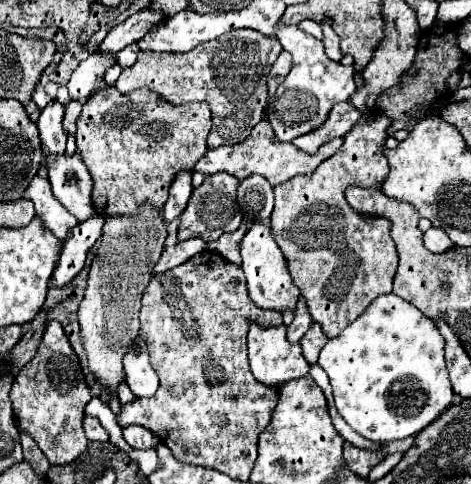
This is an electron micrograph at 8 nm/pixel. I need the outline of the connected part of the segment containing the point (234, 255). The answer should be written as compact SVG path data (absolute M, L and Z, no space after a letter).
M242 224L236 232L232 232L232 234L224 234L224 236L220 236L218 240L210 242L208 248L214 250L214 252L218 252L220 256L228 258L230 262L240 264L240 246L238 246L238 242L240 242L240 238L244 236L246 230L248 230L248 224Z

